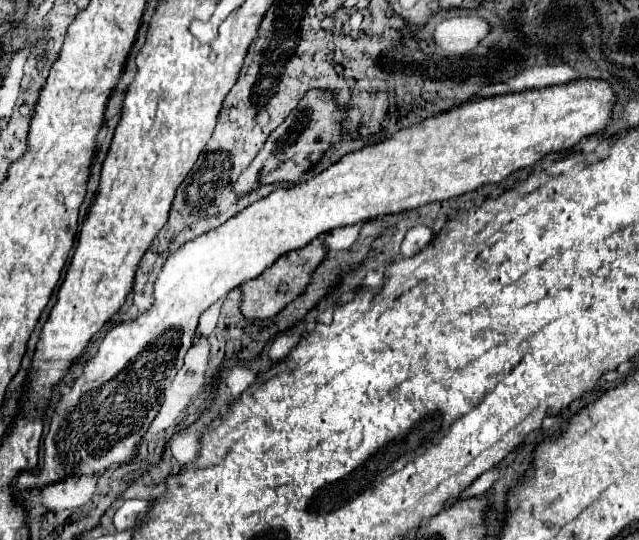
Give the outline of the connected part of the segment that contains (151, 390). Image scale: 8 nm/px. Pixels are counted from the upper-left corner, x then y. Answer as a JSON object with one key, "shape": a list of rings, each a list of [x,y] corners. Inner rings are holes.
{"shape":[[[574,80],[574,82],[568,82],[568,84],[560,84],[560,86],[546,86],[546,88],[536,88],[536,90],[524,90],[524,92],[514,92],[514,94],[504,94],[504,96],[494,96],[494,98],[478,98],[478,100],[470,100],[462,106],[456,106],[444,114],[438,114],[438,116],[432,116],[416,126],[410,126],[410,128],[404,128],[404,130],[398,130],[394,136],[386,138],[384,142],[378,142],[378,144],[372,144],[372,146],[364,146],[362,150],[356,150],[356,152],[350,152],[346,156],[342,156],[338,162],[330,164],[326,170],[322,170],[318,176],[314,178],[308,178],[300,184],[294,184],[290,188],[278,188],[274,192],[270,192],[270,196],[250,204],[248,208],[244,208],[242,212],[238,212],[236,216],[232,216],[228,222],[224,222],[222,226],[202,234],[202,236],[196,236],[188,242],[184,242],[178,250],[170,252],[168,260],[164,262],[156,282],[154,282],[154,302],[152,302],[152,308],[146,310],[142,316],[136,316],[132,320],[126,320],[118,326],[114,326],[102,340],[102,344],[98,346],[98,352],[84,364],[84,374],[80,378],[76,378],[76,382],[72,384],[70,388],[70,394],[64,394],[60,398],[60,402],[56,404],[54,408],[54,414],[50,418],[50,428],[48,428],[48,434],[44,438],[44,464],[40,468],[40,472],[22,472],[18,478],[16,478],[16,488],[18,490],[30,490],[30,488],[42,488],[42,486],[48,486],[52,482],[58,482],[62,478],[78,478],[78,476],[88,476],[88,474],[102,474],[106,470],[110,470],[112,466],[122,466],[122,464],[130,464],[136,454],[138,454],[138,446],[146,434],[146,430],[150,428],[160,404],[162,404],[162,394],[164,394],[164,388],[170,386],[172,378],[176,376],[176,372],[182,368],[184,364],[184,354],[188,352],[188,348],[192,346],[192,336],[196,332],[196,326],[198,326],[198,316],[210,308],[214,302],[218,302],[220,298],[224,298],[230,290],[242,286],[244,282],[248,282],[250,278],[256,278],[258,274],[262,274],[266,268],[270,268],[282,254],[290,252],[290,250],[298,250],[302,246],[306,246],[308,242],[312,242],[314,238],[334,230],[334,228],[340,228],[340,226],[350,226],[350,224],[360,224],[360,222],[366,222],[366,220],[372,220],[372,218],[378,218],[378,216],[386,216],[386,214],[398,214],[398,212],[406,212],[406,210],[414,210],[414,208],[420,208],[420,206],[426,206],[430,202],[436,202],[436,200],[448,200],[448,198],[454,198],[454,196],[460,196],[460,194],[466,194],[466,192],[472,192],[484,184],[496,184],[500,180],[504,180],[506,176],[510,176],[512,172],[520,170],[520,168],[526,168],[526,166],[532,166],[534,162],[538,162],[540,158],[544,158],[546,154],[550,152],[560,152],[560,150],[566,150],[566,148],[572,148],[574,144],[578,144],[582,138],[590,136],[590,134],[596,134],[600,130],[606,128],[608,120],[610,120],[610,112],[612,112],[612,106],[614,106],[614,90],[608,82],[604,80]]]}

